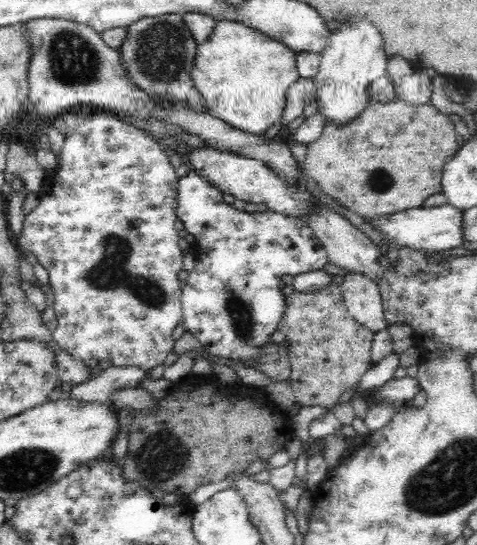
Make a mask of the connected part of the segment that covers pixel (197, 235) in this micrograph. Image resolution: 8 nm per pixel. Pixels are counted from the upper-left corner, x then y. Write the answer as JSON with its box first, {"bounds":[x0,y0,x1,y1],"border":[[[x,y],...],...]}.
{"bounds":[175,168,329,362],"border":[[[192,168],[177,180],[176,189],[176,208],[175,215],[179,223],[179,227],[184,228],[185,232],[194,236],[195,245],[195,258],[196,265],[189,275],[186,282],[186,287],[182,289],[181,301],[183,308],[183,325],[198,338],[202,343],[202,347],[215,357],[225,358],[225,360],[233,360],[233,362],[240,362],[242,359],[255,359],[259,357],[259,348],[262,343],[269,340],[270,334],[277,331],[277,324],[282,320],[283,312],[286,306],[286,299],[284,293],[280,289],[280,282],[282,282],[282,276],[284,274],[291,274],[296,276],[304,274],[310,271],[324,271],[324,268],[328,266],[329,260],[327,259],[326,249],[322,244],[322,241],[314,235],[312,227],[308,225],[308,222],[300,220],[299,218],[290,218],[277,212],[267,211],[265,213],[248,213],[247,211],[241,211],[228,204],[223,200],[224,195],[210,181],[204,180],[198,172],[192,170]]]}

